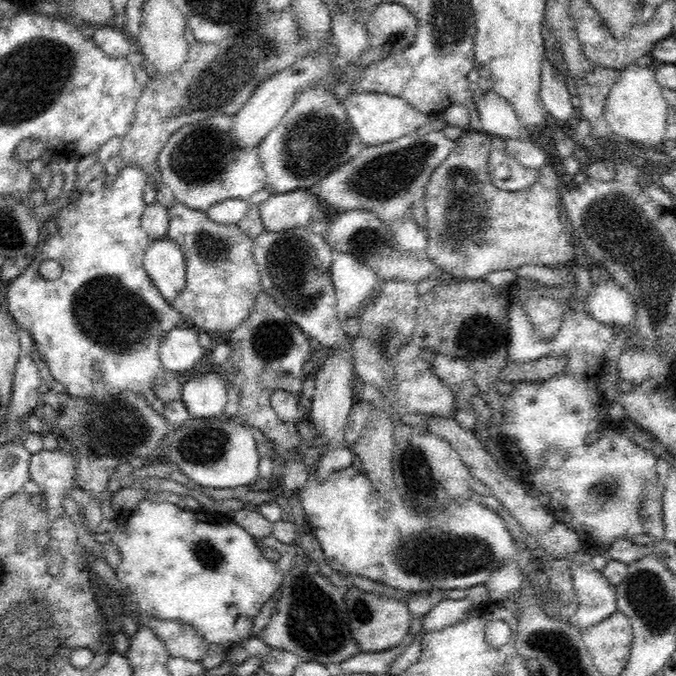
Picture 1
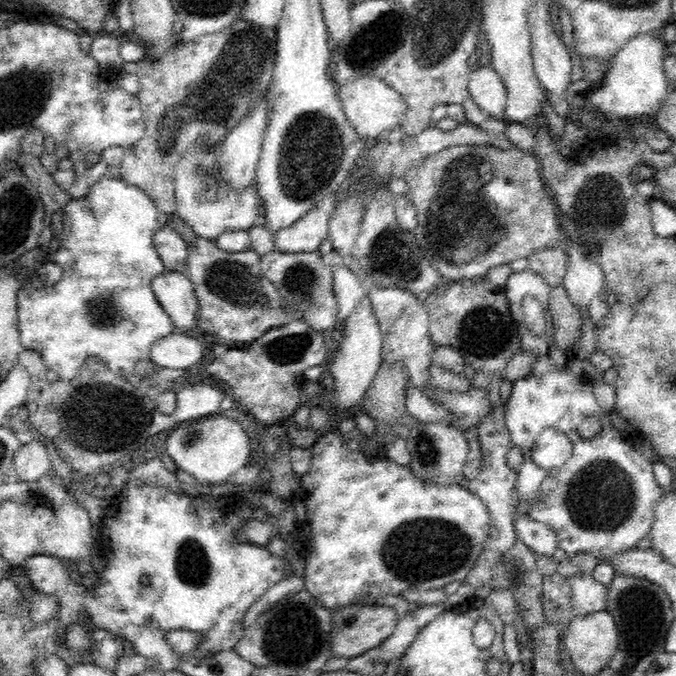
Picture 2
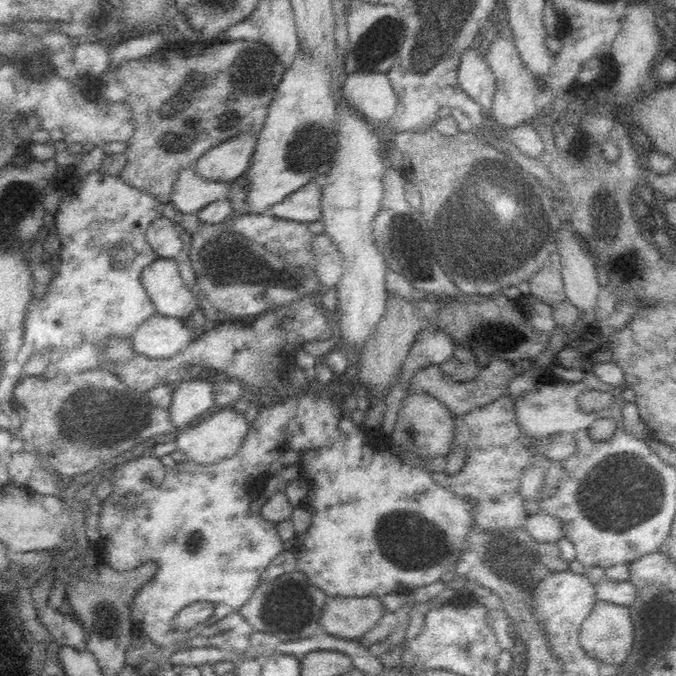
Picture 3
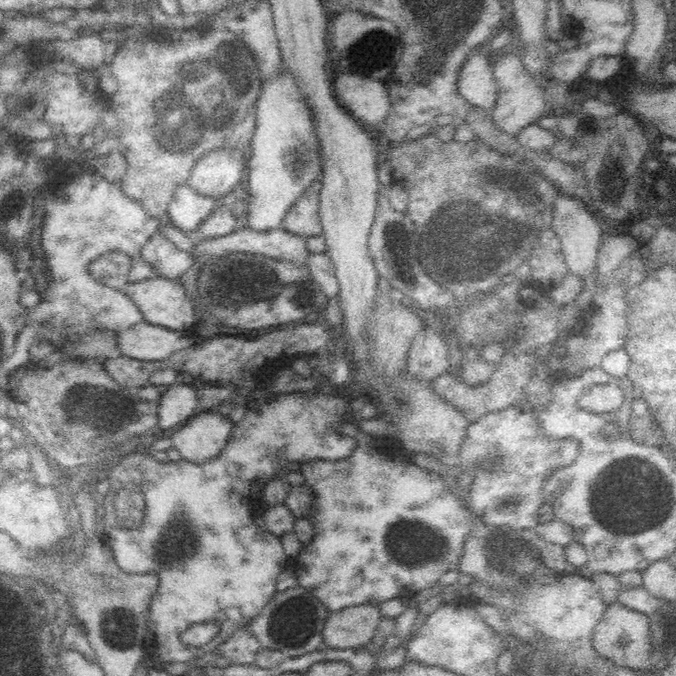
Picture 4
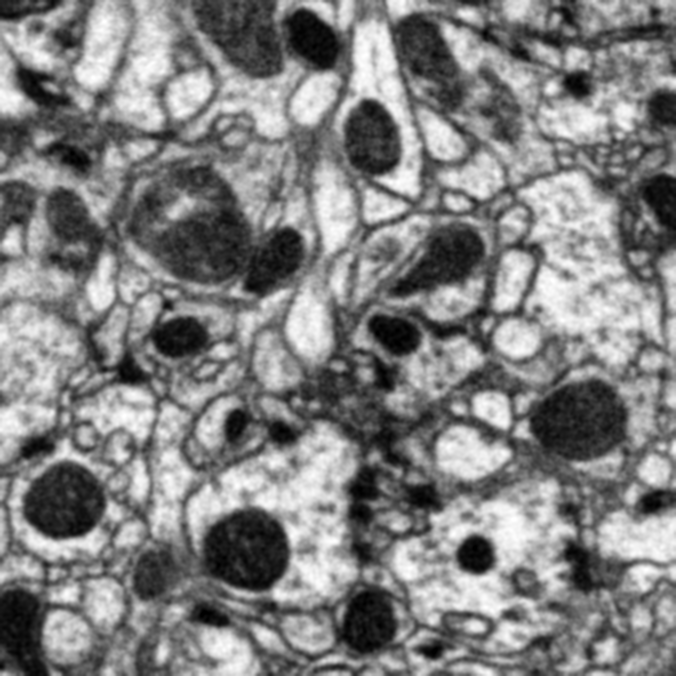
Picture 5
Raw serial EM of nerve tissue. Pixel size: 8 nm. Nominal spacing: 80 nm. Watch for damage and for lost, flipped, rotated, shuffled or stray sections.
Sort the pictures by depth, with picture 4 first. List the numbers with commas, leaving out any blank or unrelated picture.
4, 3, 5, 2, 1

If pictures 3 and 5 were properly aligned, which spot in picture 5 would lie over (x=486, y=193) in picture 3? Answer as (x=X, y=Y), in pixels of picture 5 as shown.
(x=193, y=204)

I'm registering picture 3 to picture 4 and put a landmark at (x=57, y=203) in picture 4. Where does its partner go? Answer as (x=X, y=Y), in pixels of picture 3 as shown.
(x=69, y=195)

